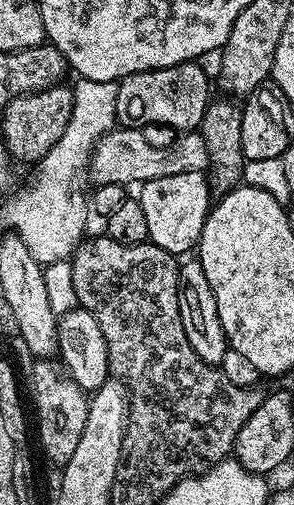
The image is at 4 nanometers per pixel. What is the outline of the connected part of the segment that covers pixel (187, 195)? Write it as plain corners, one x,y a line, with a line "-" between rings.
200,171
172,173
170,177
156,177
141,184
139,191
142,192
137,192
136,198
144,209
144,218
148,221
149,242
175,257
193,252
202,235
204,221
210,216
212,192
209,178

